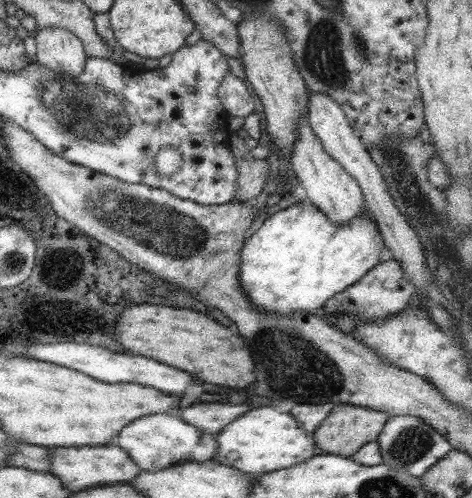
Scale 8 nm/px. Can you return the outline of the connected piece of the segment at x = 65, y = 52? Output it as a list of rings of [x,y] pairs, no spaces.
[[[59,26],[40,29],[35,36],[37,54],[35,59],[53,70],[55,74],[78,78],[85,72],[89,57],[84,42],[73,31]]]

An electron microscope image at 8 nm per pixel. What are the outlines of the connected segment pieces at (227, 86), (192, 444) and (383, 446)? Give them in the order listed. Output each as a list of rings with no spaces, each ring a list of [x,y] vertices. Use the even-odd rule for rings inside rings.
[[[231,73],[225,74],[217,86],[217,98],[226,114],[244,118],[253,113],[253,98],[246,87],[247,83]]]
[[[155,413],[139,417],[125,425],[114,444],[123,446],[140,470],[146,472],[168,470],[173,465],[181,465],[187,461],[214,460],[219,446],[215,435],[205,434],[199,427],[180,419],[176,413]]]
[[[414,416],[390,417],[375,441],[379,446],[384,466],[391,467],[392,470],[405,471],[405,474],[412,475],[413,478],[418,478],[427,472],[447,456],[452,448],[448,439],[437,434],[428,423]]]

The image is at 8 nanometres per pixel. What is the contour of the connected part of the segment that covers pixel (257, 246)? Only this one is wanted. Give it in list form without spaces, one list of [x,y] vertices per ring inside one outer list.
[[[295,202],[267,217],[259,229],[245,241],[244,248],[241,249],[241,287],[248,295],[249,302],[257,306],[257,310],[275,314],[318,313],[325,301],[348,286],[356,284],[369,269],[380,264],[379,254],[383,248],[385,244],[377,222],[367,210],[363,210],[359,217],[352,218],[346,224],[340,224],[332,222],[323,211],[311,203]]]

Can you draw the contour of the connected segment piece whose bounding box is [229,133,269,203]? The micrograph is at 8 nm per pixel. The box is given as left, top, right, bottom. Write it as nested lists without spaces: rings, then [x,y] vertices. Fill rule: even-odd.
[[[236,134],[229,137],[229,144],[233,150],[238,175],[237,194],[233,202],[252,203],[255,196],[263,190],[265,178],[268,177],[269,167],[266,160],[254,159],[249,155],[247,147]]]

